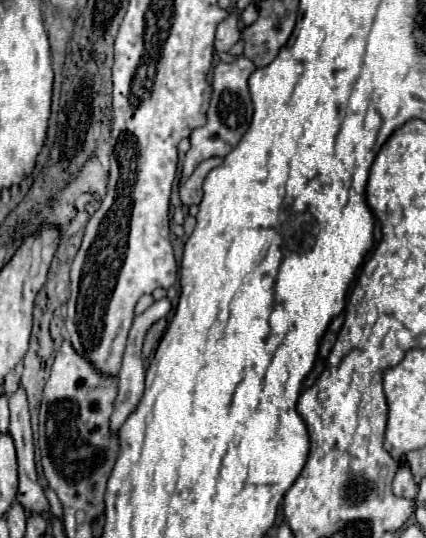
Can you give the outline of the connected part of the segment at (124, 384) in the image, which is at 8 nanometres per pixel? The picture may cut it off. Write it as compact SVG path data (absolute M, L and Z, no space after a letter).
M164 297L160 301L154 301L144 313L136 315L134 317L134 323L130 327L130 333L128 333L128 341L126 341L126 349L124 349L124 357L122 357L122 367L118 371L118 395L116 395L116 403L114 403L114 411L112 411L112 417L110 417L110 431L116 433L122 423L126 421L126 417L134 411L134 407L138 405L138 401L142 399L142 393L144 393L144 361L142 361L142 343L144 343L144 335L146 331L150 329L152 323L156 323L158 319L166 317L168 311L170 311L170 299Z

